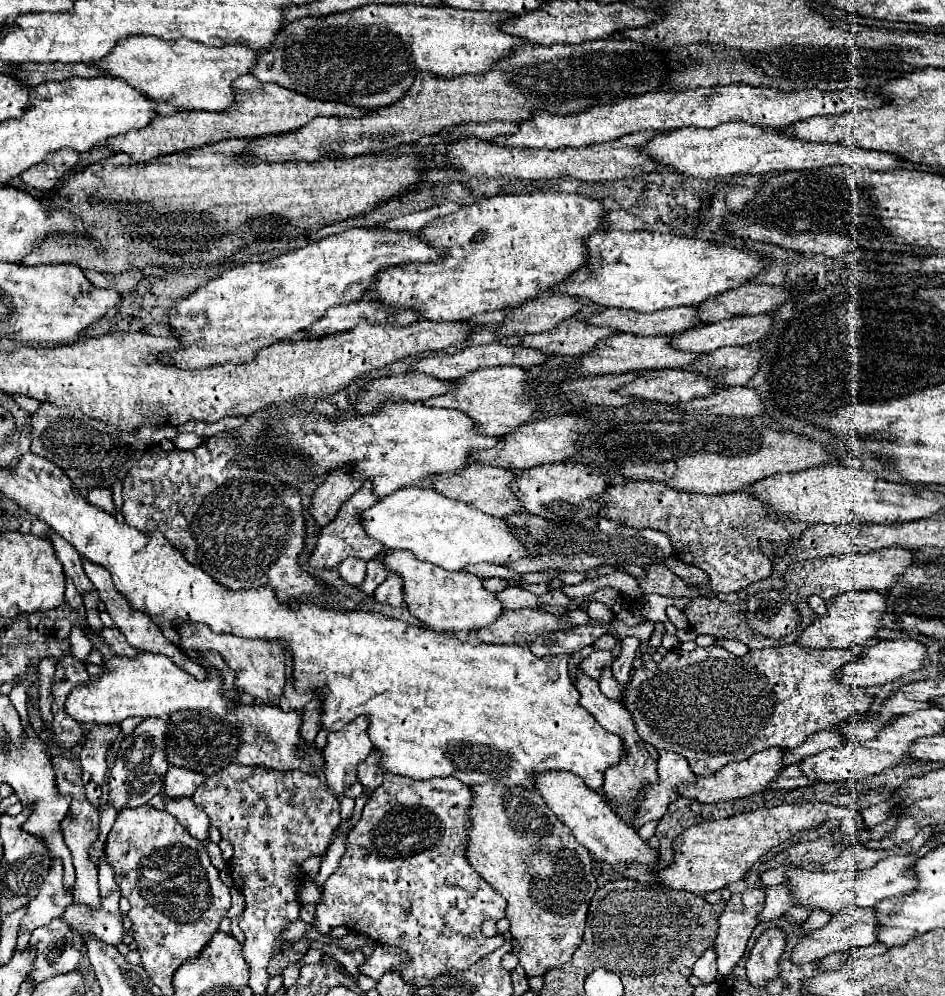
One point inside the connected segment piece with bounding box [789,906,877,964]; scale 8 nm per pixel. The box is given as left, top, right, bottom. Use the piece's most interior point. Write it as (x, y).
(853, 927)

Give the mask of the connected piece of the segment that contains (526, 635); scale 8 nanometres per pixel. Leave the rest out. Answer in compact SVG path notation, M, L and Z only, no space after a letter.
M519 608L519 610L503 610L493 624L469 634L475 634L481 642L489 644L529 644L539 634L559 630L563 624L579 626L589 622L591 618L583 608L569 612L565 616L553 616L549 612L535 608Z

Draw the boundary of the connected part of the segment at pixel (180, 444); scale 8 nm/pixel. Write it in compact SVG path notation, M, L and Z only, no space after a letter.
M177 434L177 438L173 438L171 442L175 444L175 448L183 448L183 450L193 450L197 444L201 444L203 438L195 436L195 434Z

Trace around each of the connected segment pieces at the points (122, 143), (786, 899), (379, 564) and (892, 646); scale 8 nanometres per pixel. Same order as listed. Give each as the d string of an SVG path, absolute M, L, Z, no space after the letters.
M243 74L233 80L235 104L223 112L177 112L175 116L157 116L145 128L133 130L121 136L113 136L107 140L107 148L113 152L125 152L137 162L147 162L151 158L159 158L171 152L179 152L185 148L197 148L205 144L213 144L225 138L255 138L267 134L283 134L295 132L305 126L309 120L317 116L363 116L365 110L357 110L347 104L321 102L287 90L277 84L261 84L255 76Z
M787 884L771 886L771 888L765 890L765 906L763 906L763 910L759 912L759 922L777 920L777 918L781 918L791 906L793 906L793 902L791 902Z
M379 554L377 558L373 558L373 560L369 560L369 564L367 564L367 576L365 576L365 580L363 580L363 584L359 586L359 590L363 592L363 594L373 594L375 592L375 588L387 578L387 568L383 566L383 554Z
M905 638L881 640L875 646L865 648L853 662L841 666L835 676L837 676L837 680L841 680L843 684L849 684L851 688L857 688L857 686L879 686L879 684L885 684L885 682L893 682L901 674L909 674L909 672L919 670L923 666L925 656L927 656L925 646L915 642L915 640L911 640L911 638L909 640L905 640Z

